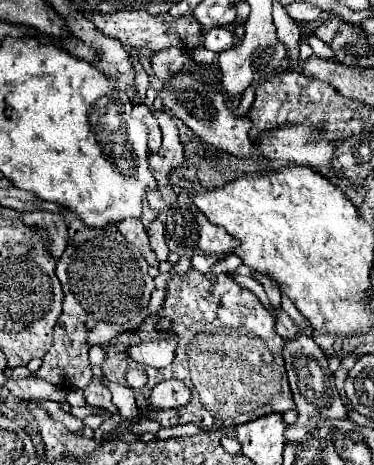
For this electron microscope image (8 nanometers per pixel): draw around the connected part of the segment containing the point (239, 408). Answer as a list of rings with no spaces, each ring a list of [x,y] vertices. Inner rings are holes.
[[[194,268],[184,274],[174,274],[168,280],[166,300],[158,312],[174,320],[172,332],[178,336],[178,348],[176,360],[170,366],[160,370],[144,366],[148,384],[142,390],[134,390],[134,396],[146,418],[156,420],[164,428],[196,424],[202,430],[218,430],[224,426],[236,428],[254,418],[274,412],[284,414],[294,408],[282,358],[286,340],[276,334],[274,316],[260,300],[250,290],[240,288],[228,274],[220,274],[216,286]],[[166,378],[178,378],[190,388],[192,398],[188,406],[148,410],[150,390]]]

